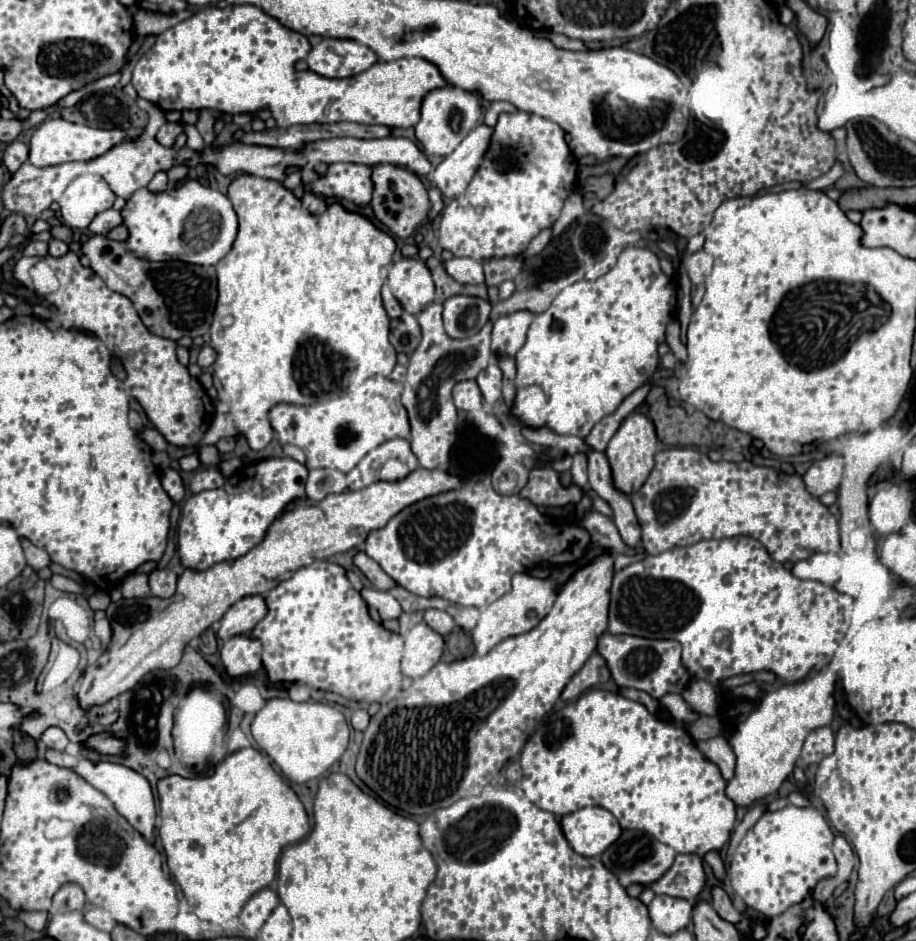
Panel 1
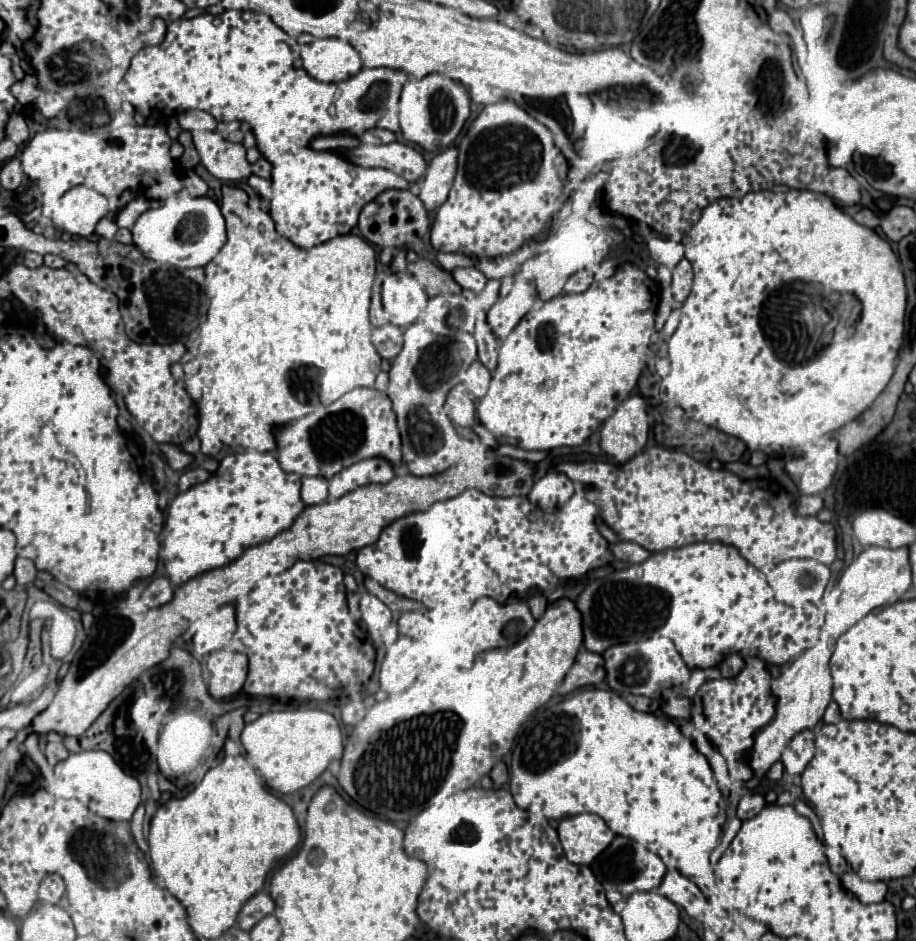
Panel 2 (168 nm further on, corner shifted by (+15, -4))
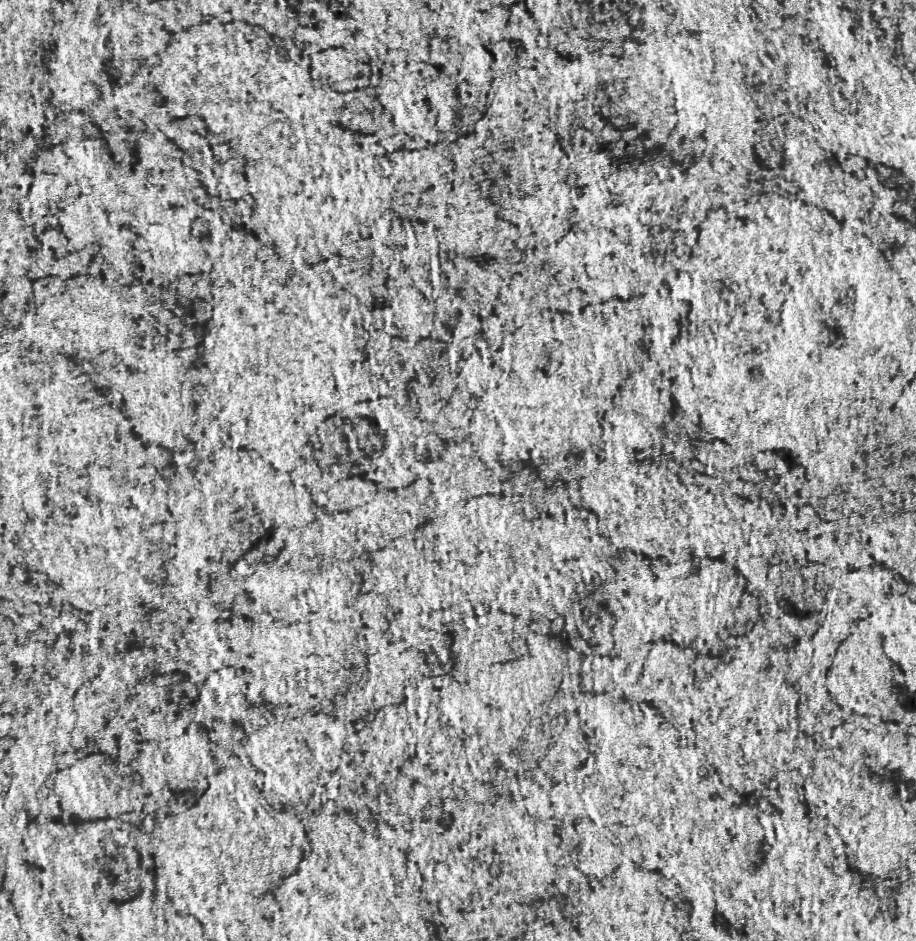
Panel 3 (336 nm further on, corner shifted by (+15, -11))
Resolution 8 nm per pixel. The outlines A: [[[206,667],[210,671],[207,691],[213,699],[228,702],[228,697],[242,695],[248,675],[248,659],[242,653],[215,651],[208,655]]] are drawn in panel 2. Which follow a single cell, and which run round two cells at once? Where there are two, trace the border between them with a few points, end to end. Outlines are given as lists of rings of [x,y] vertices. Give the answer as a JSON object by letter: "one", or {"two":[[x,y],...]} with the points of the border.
{"A":"one"}

